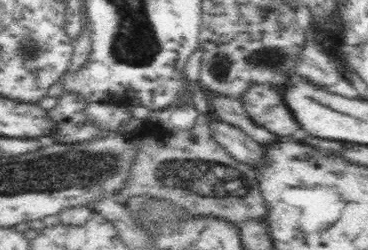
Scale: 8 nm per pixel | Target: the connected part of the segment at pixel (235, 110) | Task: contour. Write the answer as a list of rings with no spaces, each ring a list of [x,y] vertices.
[[[207,95],[207,99],[210,104],[211,116],[220,121],[225,121],[233,127],[242,129],[242,132],[248,134],[254,141],[266,145],[275,142],[274,139],[278,139],[276,134],[272,134],[272,132],[256,125],[256,123],[245,114],[246,110],[240,98]]]

